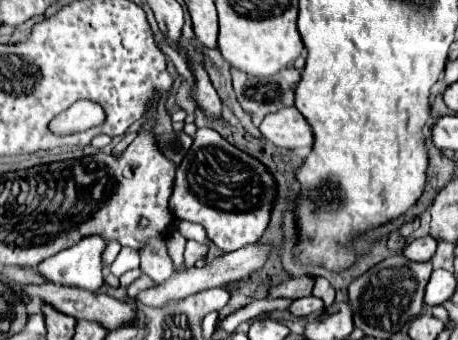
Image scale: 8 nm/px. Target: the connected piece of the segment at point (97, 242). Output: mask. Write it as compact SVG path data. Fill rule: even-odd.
M87 236L57 256L43 260L37 266L37 272L47 282L97 292L103 286L101 254L105 244L107 242L101 236Z

